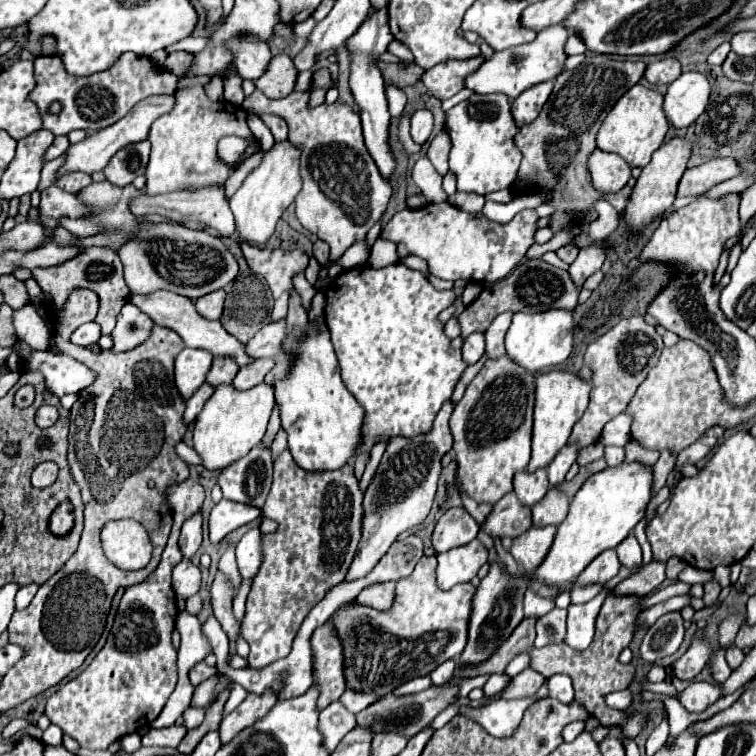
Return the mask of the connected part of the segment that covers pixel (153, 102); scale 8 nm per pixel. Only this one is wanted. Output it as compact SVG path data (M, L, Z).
M151 97L149 101L141 101L141 105L135 105L121 121L117 121L115 125L111 125L109 129L101 129L101 131L97 131L97 133L91 133L91 135L87 135L83 141L71 145L71 147L67 149L65 163L57 169L55 177L63 177L63 175L75 173L75 171L81 171L81 173L87 173L87 175L93 175L93 173L97 173L97 171L103 171L105 165L111 161L111 157L113 157L119 149L123 149L123 147L127 147L127 145L131 145L131 143L145 141L147 135L149 135L151 123L153 123L157 117L169 113L171 107L173 107L173 101L175 101L175 97Z

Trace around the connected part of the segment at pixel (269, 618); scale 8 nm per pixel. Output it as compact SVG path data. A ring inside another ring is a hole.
M287 449L275 459L273 485L263 505L262 514L279 523L279 529L273 535L263 535L265 563L257 577L253 579L245 605L245 615L241 619L241 637L251 647L251 653L247 657L249 667L265 667L275 659L287 657L291 653L293 639L309 611L329 593L329 589L345 581L345 575L349 571L349 565L353 563L361 539L361 521L363 521L361 503L363 493L359 491L357 479L353 475L353 461L349 461L337 471L305 473L305 469L301 469L293 461Z

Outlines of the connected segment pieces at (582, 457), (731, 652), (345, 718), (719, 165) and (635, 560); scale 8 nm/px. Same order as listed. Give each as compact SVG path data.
M595 441L595 443L591 443L591 445L587 445L587 447L583 447L583 449L579 451L577 465L583 467L583 465L587 465L587 463L593 463L593 461L599 459L599 457L603 457L603 443L601 443L601 441Z
M731 645L726 649L725 658L730 668L732 670L735 670L743 662L745 655L743 654L741 649L739 649L735 645Z
M341 701L331 703L329 707L325 707L319 715L319 729L325 737L325 745L327 749L335 749L335 745L345 737L345 733L349 733L353 727L357 725L355 715L349 713Z
M711 159L709 163L703 163L695 169L686 169L678 186L677 197L701 195L707 189L735 177L737 173L739 173L739 163L735 159Z
M633 533L629 535L629 541L625 541L625 545L617 545L617 555L619 555L621 565L625 565L625 567L641 565L641 547Z

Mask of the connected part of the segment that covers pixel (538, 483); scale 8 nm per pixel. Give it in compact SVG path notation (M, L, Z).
M537 469L533 473L519 471L519 473L515 473L513 485L515 485L515 493L517 493L519 501L527 507L533 507L537 501L541 501L541 497L549 489L547 471L545 469Z

